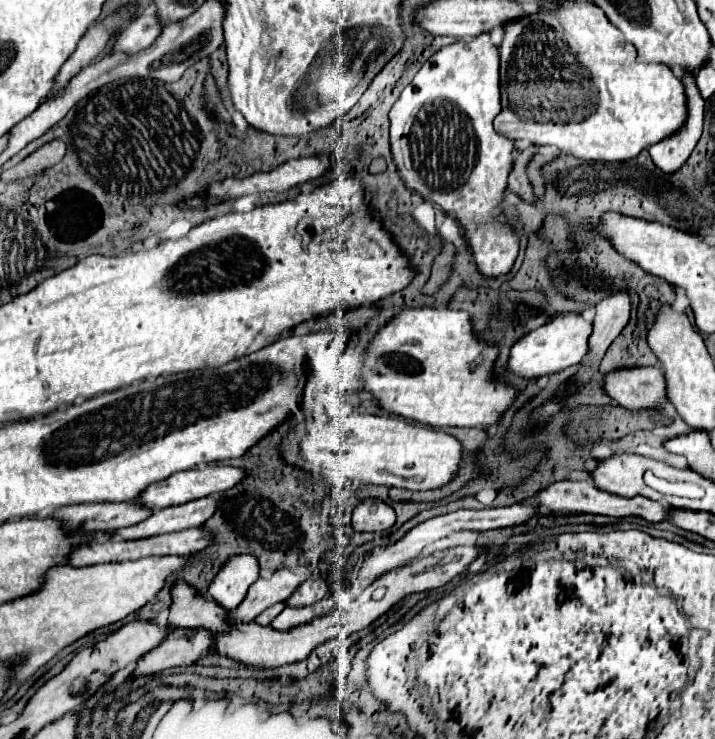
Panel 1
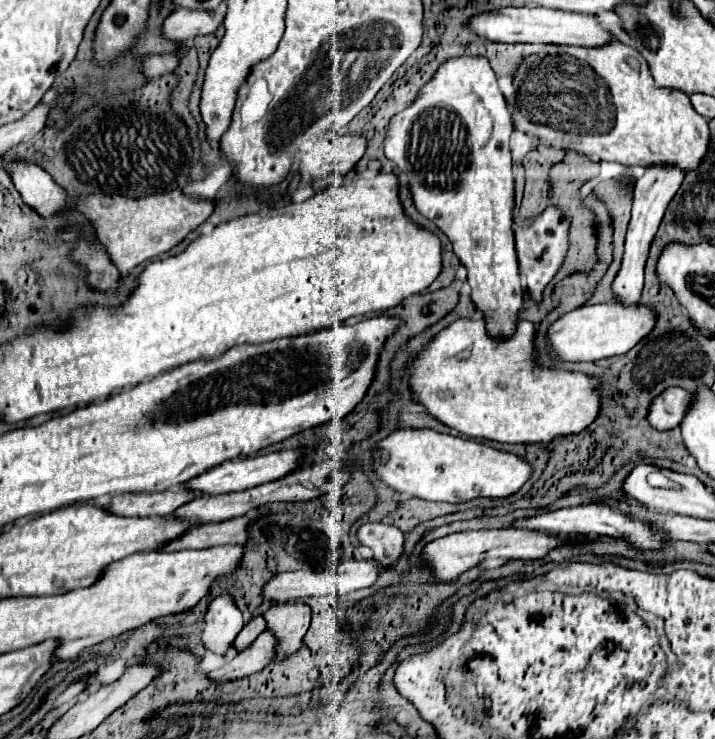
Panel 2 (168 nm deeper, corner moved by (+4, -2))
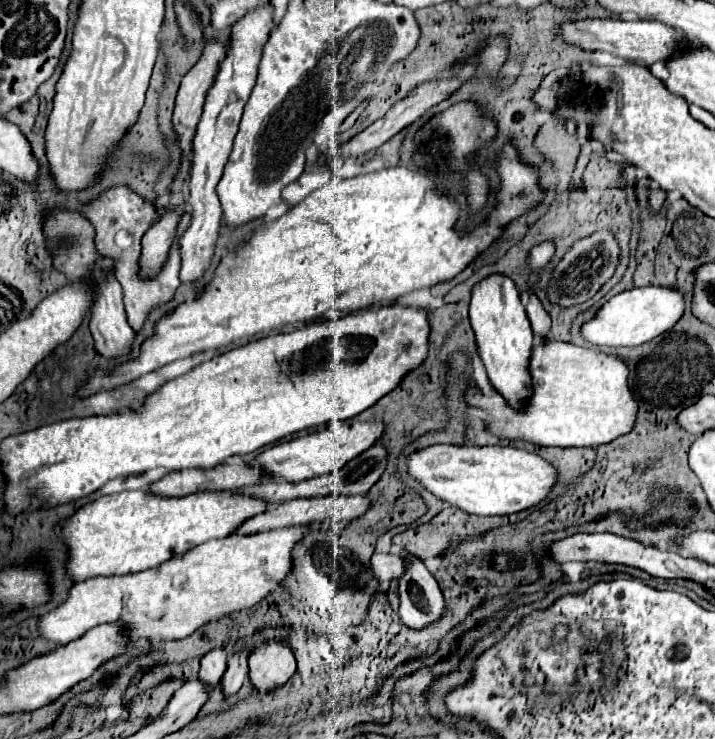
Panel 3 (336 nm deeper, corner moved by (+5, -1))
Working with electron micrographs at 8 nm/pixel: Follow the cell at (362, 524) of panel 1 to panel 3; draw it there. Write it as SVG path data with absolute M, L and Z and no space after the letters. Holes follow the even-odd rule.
M406 554L412 566L400 580L400 620L412 628L426 628L444 618L446 602L436 578L428 572L424 562Z

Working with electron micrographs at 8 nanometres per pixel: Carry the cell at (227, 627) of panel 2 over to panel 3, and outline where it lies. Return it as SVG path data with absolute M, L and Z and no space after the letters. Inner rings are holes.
M216 648L216 652L208 652L208 656L204 656L204 660L200 660L198 676L206 688L212 688L222 680L222 674L226 670L226 656L228 656L228 652L224 652L224 648Z

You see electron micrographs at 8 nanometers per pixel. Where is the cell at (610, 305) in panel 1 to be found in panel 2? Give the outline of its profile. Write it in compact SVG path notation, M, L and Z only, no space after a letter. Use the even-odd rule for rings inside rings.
M649 165L643 169L643 175L637 179L635 197L633 197L633 213L631 213L631 223L627 229L627 239L625 239L625 253L623 253L621 267L611 285L615 301L623 305L635 305L639 301L641 291L643 291L643 267L647 261L651 239L655 237L661 217L671 197L677 193L683 177L685 177L685 171L681 171L677 165Z

